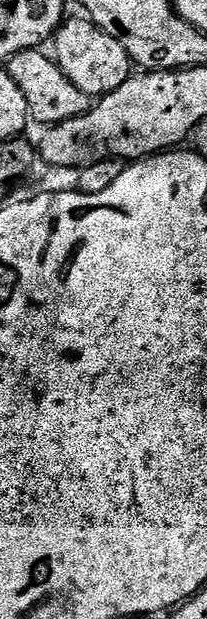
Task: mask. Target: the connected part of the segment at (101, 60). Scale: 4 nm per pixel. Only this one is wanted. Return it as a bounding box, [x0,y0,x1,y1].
[54,17,133,97]

